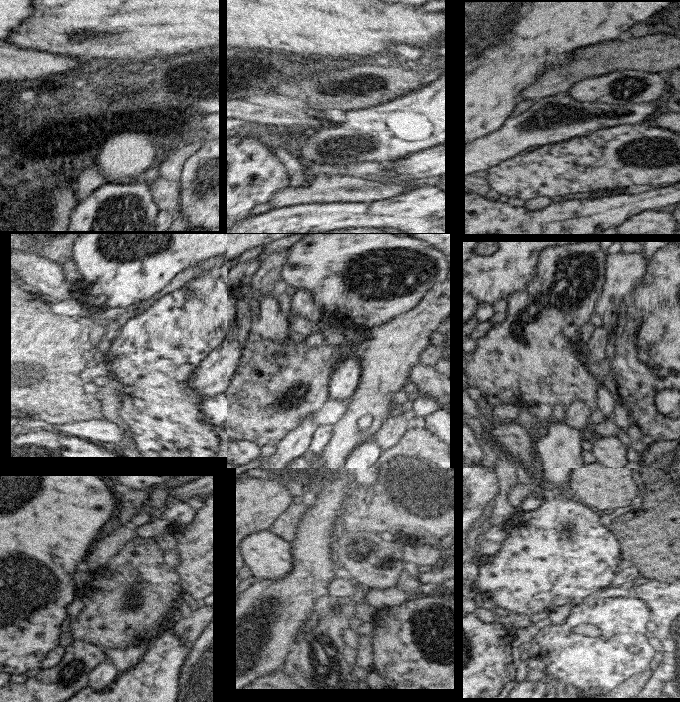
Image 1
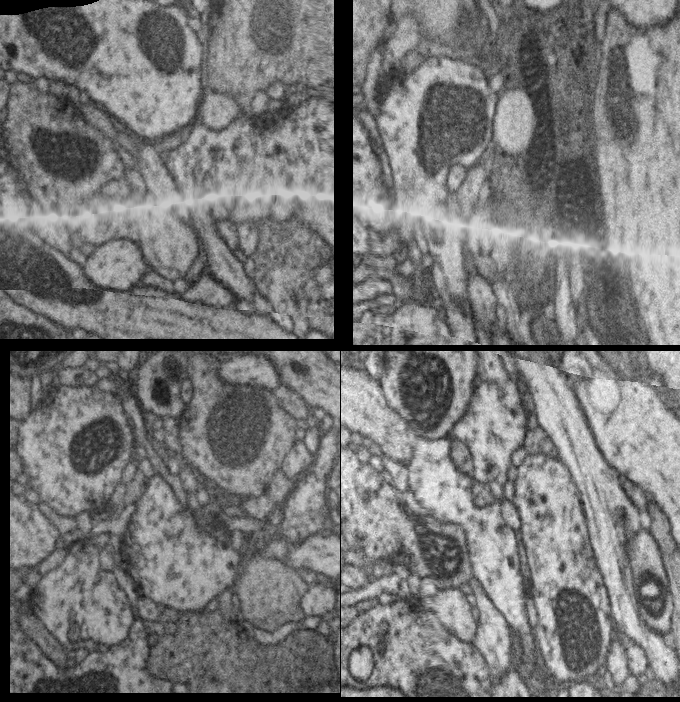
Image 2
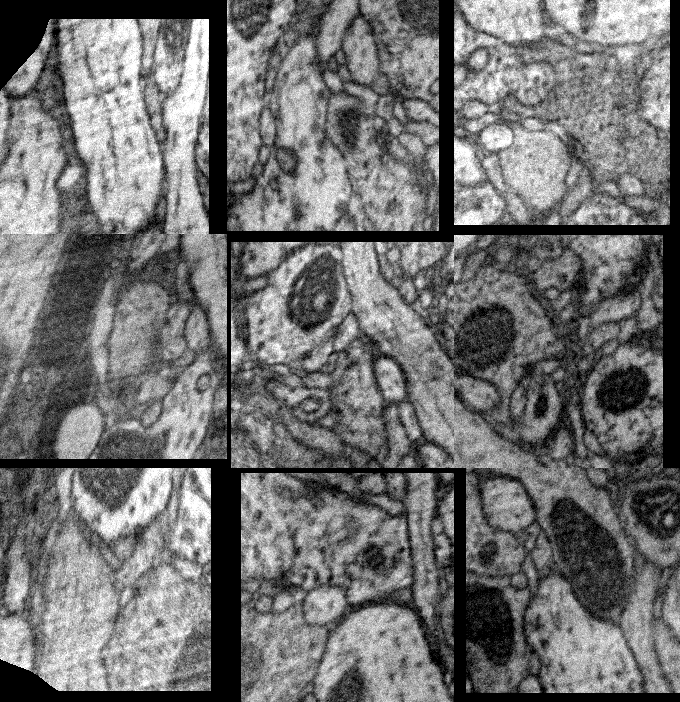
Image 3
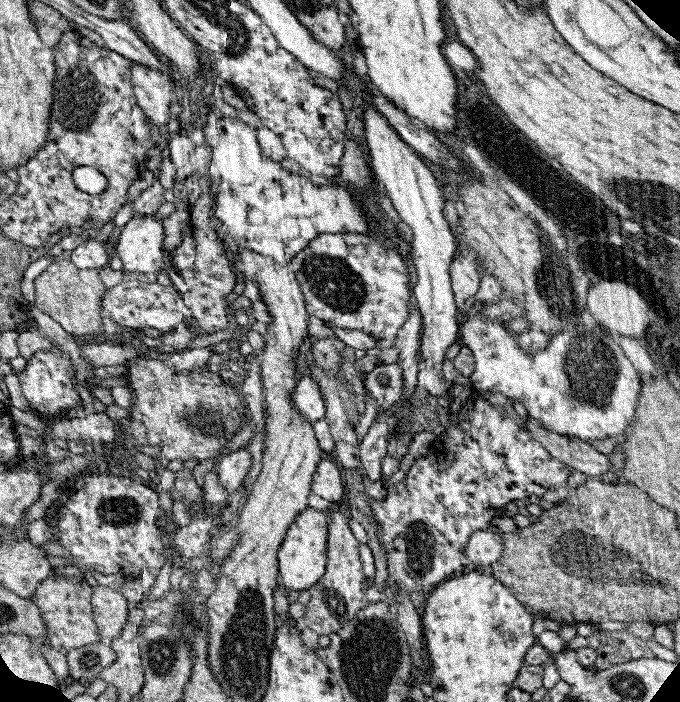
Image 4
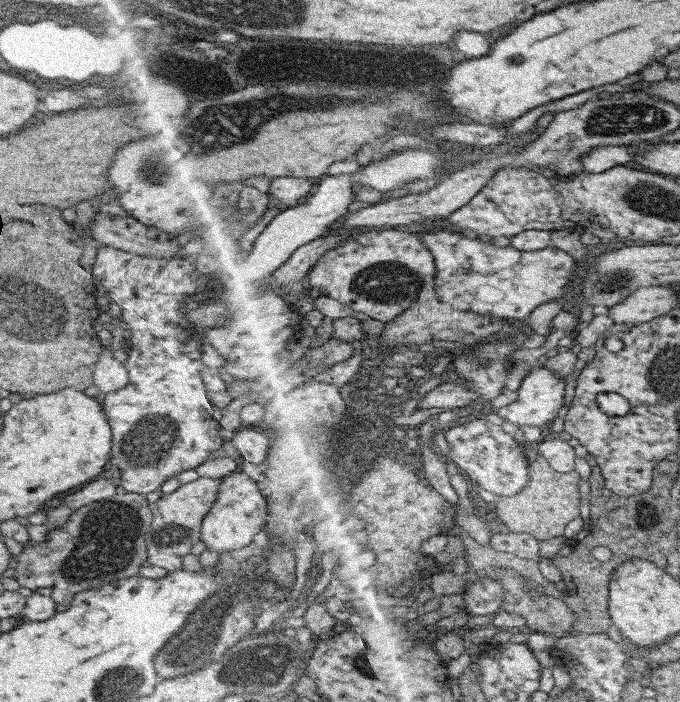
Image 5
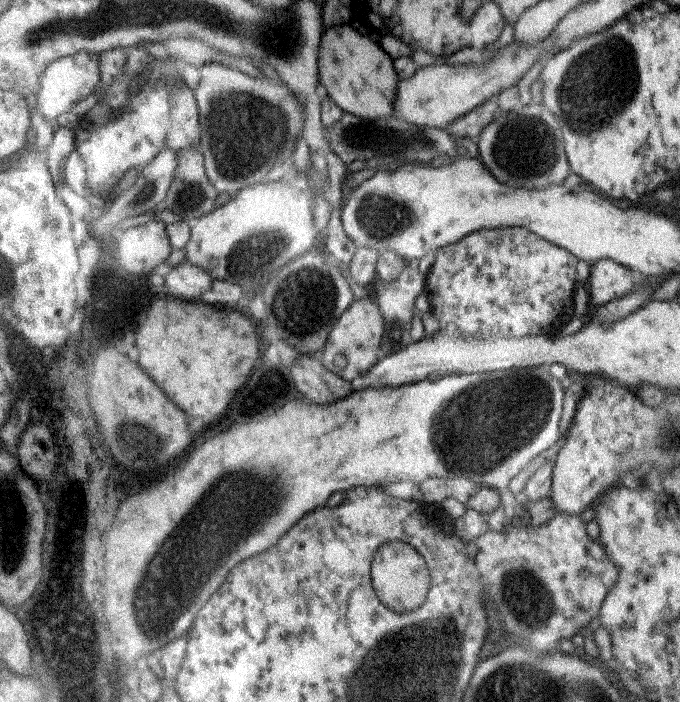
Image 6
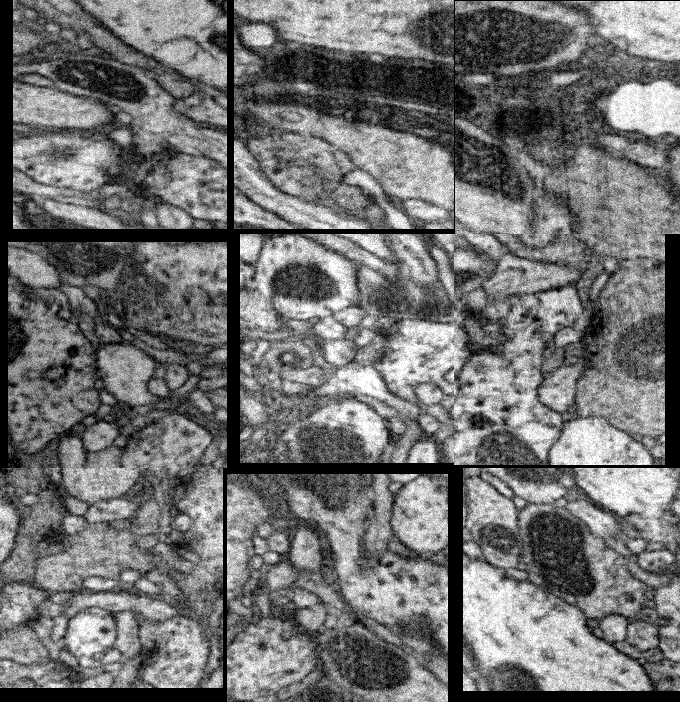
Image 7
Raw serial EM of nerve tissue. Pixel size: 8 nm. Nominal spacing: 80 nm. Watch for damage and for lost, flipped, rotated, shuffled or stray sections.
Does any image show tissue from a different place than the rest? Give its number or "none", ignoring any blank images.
6

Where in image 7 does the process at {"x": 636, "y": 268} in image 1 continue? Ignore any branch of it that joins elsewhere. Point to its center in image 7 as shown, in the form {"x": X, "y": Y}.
{"x": 26, "y": 266}

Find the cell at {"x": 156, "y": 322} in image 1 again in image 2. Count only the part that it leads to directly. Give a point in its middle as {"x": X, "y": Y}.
{"x": 304, "y": 155}

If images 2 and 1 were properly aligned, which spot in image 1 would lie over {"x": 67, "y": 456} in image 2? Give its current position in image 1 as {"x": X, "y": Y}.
{"x": 445, "y": 665}

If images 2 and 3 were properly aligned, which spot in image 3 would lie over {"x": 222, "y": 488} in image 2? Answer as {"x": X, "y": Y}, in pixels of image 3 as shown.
{"x": 525, "y": 288}

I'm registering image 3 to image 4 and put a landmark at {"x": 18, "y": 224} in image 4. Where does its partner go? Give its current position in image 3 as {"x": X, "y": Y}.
{"x": 538, "y": 81}

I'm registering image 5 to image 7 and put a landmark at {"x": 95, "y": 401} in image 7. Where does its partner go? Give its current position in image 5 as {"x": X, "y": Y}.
{"x": 568, "y": 422}

